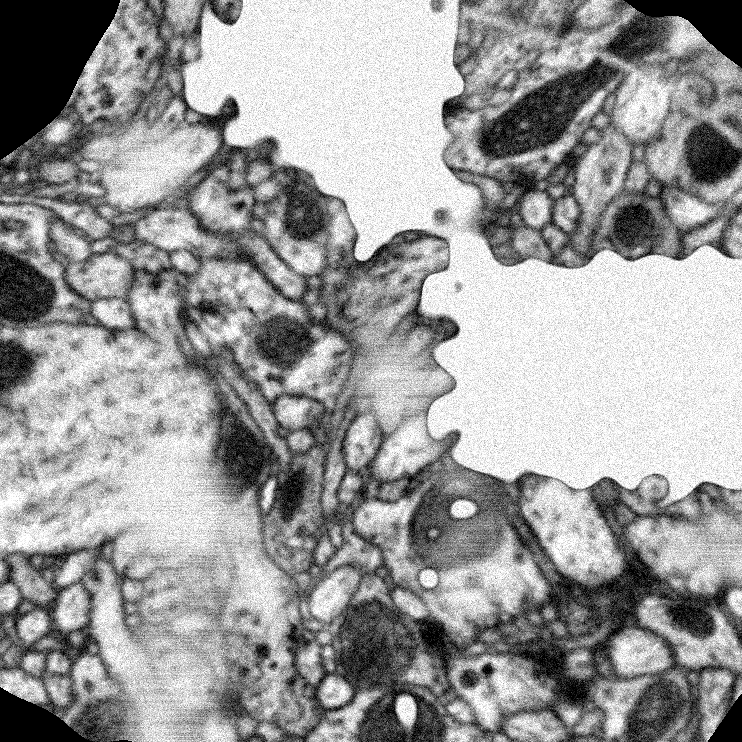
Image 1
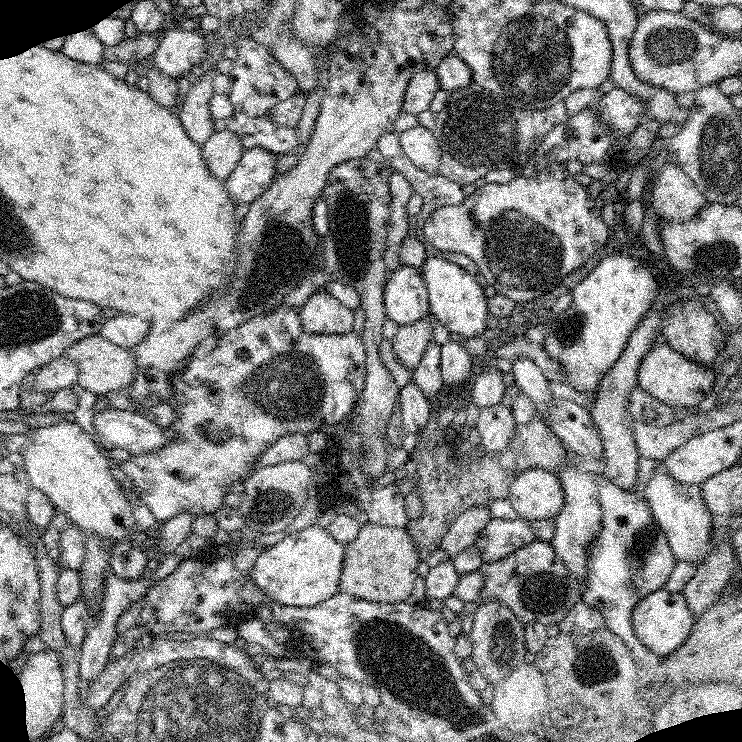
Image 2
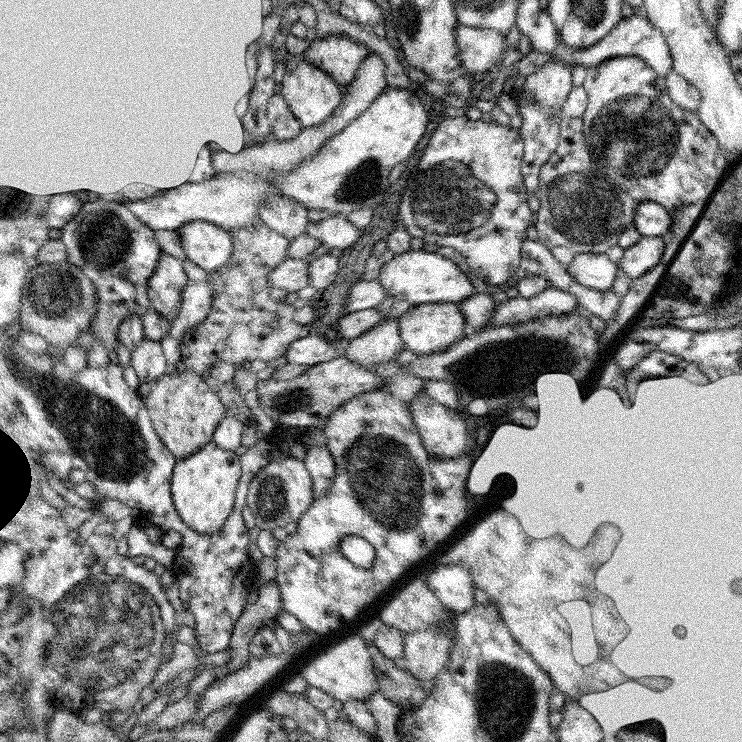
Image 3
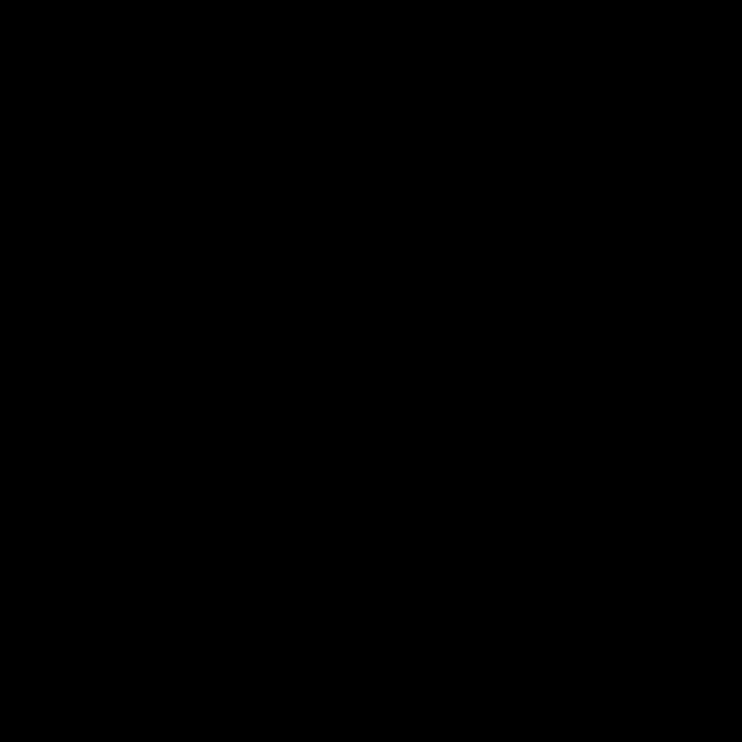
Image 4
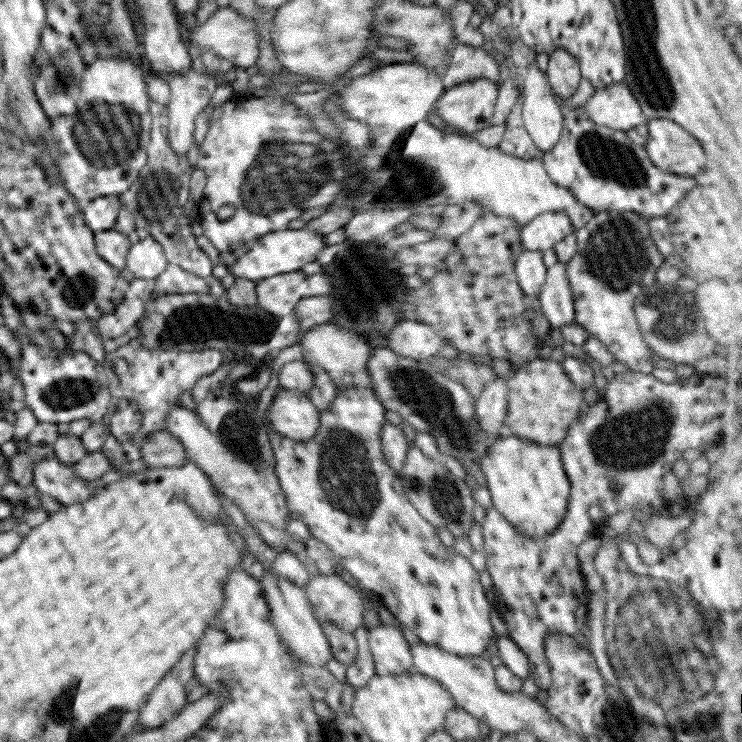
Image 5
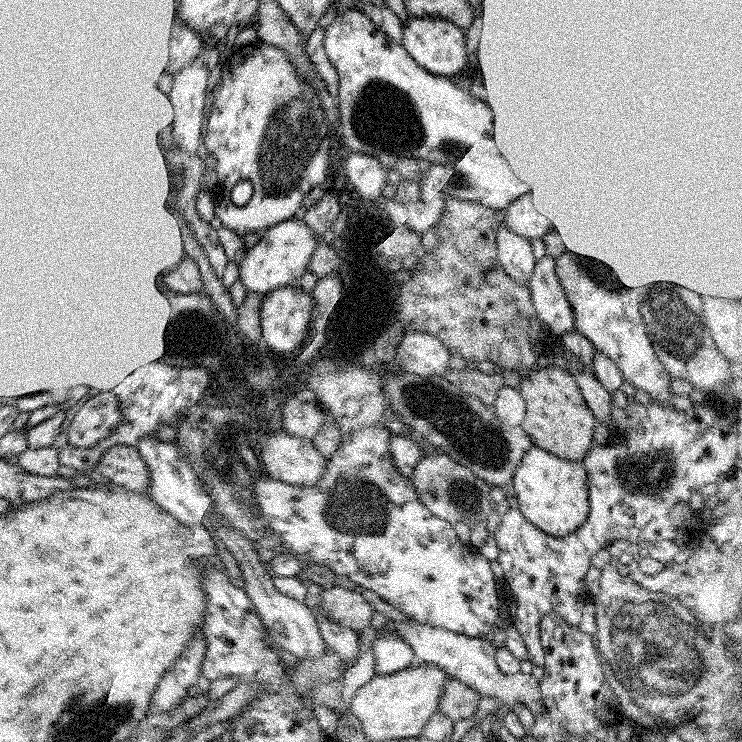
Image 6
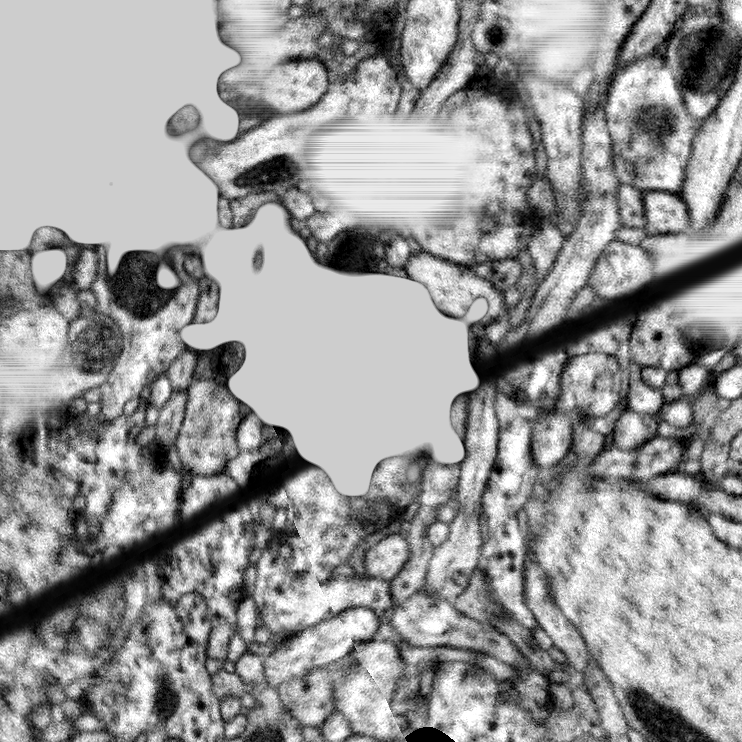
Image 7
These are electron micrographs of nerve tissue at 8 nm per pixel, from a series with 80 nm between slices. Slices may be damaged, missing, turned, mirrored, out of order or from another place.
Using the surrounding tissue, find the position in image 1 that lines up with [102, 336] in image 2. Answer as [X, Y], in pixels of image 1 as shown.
[100, 302]

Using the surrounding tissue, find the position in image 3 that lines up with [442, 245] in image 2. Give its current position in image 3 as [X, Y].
[472, 271]

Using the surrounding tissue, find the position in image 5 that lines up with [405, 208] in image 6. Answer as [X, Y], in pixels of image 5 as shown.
[406, 246]

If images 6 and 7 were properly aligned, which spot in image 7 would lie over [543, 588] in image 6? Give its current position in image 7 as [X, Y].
[202, 570]

